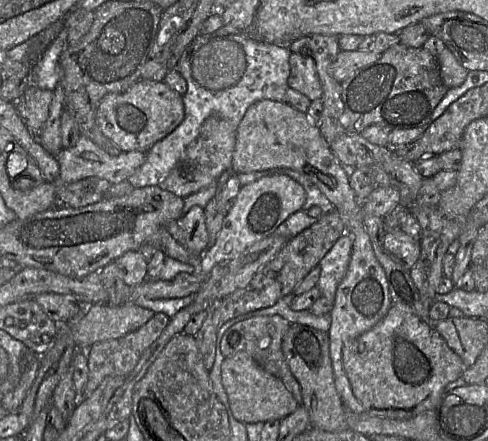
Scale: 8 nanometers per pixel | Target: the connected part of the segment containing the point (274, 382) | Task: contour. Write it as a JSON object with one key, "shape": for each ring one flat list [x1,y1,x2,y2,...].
{"shape":[[246,352,225,357,221,365,222,383,234,418,244,424,282,420,293,413,299,404,277,377,261,368]]}

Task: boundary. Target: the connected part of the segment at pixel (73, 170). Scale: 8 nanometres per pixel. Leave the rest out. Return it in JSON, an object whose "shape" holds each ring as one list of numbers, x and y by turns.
{"shape":[[80,135,75,146,62,148,55,156,59,163,59,181,61,183,73,183,84,178,96,177,118,184,127,180,145,162,146,152,127,151,117,156,112,156,96,145,84,135]]}

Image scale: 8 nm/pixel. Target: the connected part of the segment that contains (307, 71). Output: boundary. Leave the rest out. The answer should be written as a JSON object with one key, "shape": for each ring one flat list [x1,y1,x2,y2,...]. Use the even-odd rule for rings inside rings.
{"shape":[[291,53,288,86,311,101,322,100,323,88,316,71,314,59,309,55]]}

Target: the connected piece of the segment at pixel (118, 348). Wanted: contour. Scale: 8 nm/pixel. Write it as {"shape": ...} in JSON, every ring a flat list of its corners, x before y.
{"shape":[[154,313,153,317,138,329,120,338,98,341,90,346,86,351,88,380,83,396,85,398,91,396,102,381,108,377,128,376,138,364,140,356,160,336,169,321,170,318,166,314]]}

